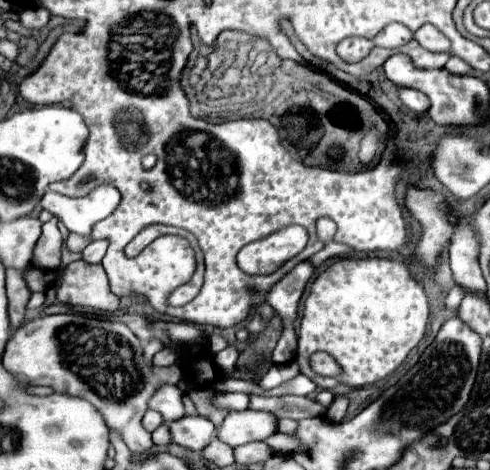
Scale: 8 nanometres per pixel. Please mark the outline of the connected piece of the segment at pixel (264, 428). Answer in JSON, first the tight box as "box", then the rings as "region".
{"box":[215,411,277,447],"region":[[[231,411],[219,427],[215,437],[231,447],[245,445],[251,441],[263,441],[277,431],[277,417],[265,411]]]}

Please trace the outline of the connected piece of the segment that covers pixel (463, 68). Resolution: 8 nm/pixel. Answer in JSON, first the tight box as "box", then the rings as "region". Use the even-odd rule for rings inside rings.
{"box":[445,57,471,75],"region":[[[451,57],[451,59],[447,61],[445,69],[451,71],[451,73],[457,73],[457,75],[467,75],[467,73],[471,73],[471,67],[469,67],[463,59],[459,59],[459,57]]]}

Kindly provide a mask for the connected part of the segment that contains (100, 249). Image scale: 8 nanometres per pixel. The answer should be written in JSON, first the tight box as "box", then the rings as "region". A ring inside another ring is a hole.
{"box":[83,241,107,263],"region":[[[93,241],[83,249],[83,261],[101,263],[105,251],[107,251],[107,241]]]}

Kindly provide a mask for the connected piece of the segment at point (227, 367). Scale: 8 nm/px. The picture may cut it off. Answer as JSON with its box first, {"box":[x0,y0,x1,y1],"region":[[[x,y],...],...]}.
{"box":[213,345,239,377],"region":[[[229,345],[229,347],[225,347],[225,349],[221,349],[219,353],[213,355],[213,363],[215,363],[217,369],[227,377],[227,375],[235,369],[237,357],[239,357],[239,351],[237,351],[233,345]]]}

